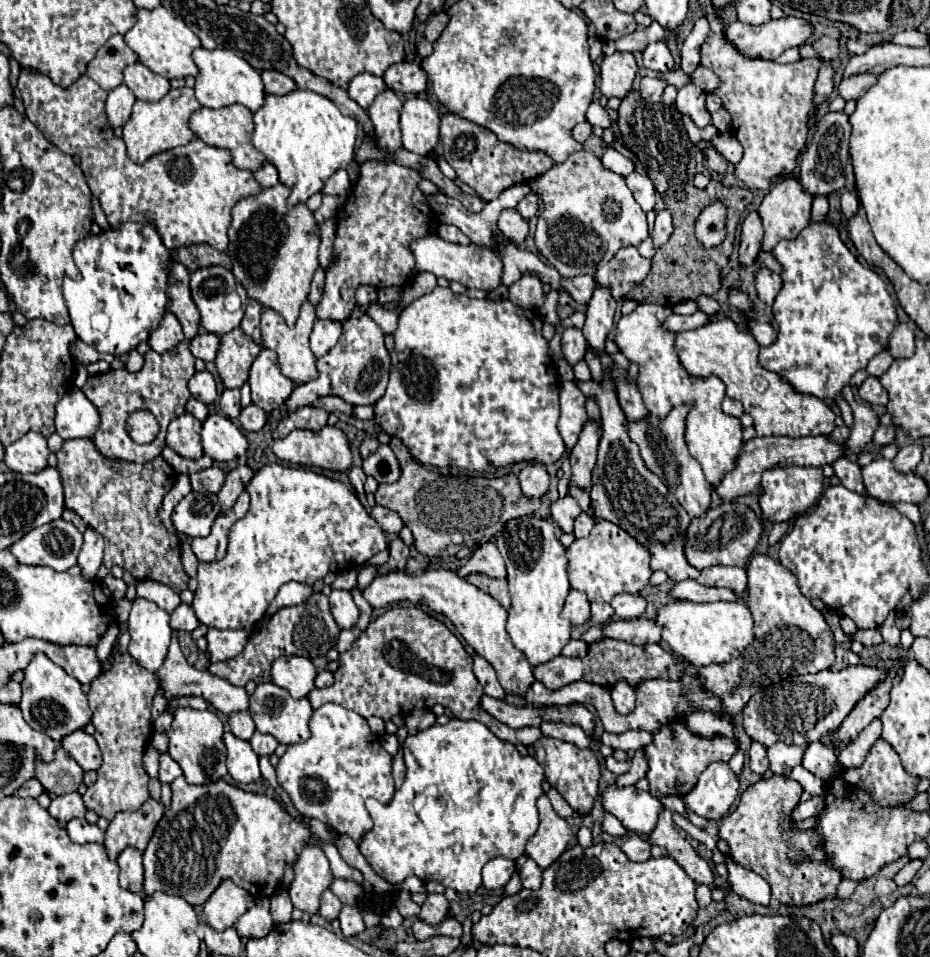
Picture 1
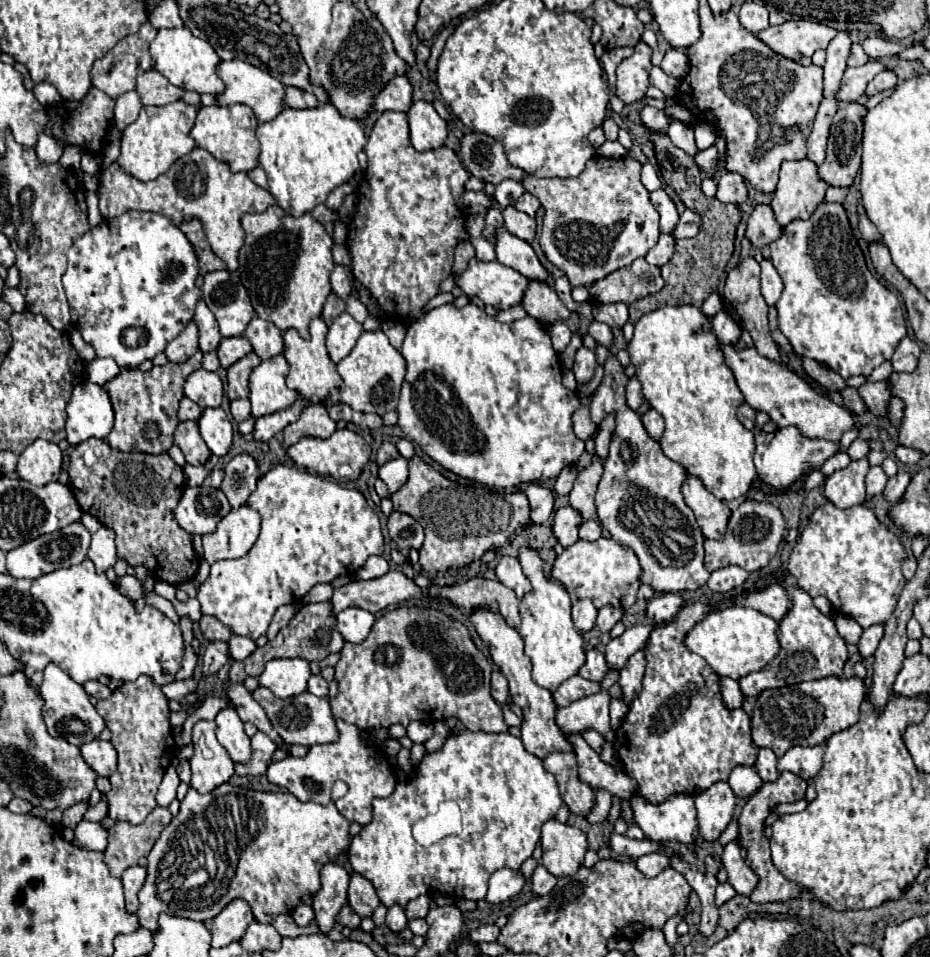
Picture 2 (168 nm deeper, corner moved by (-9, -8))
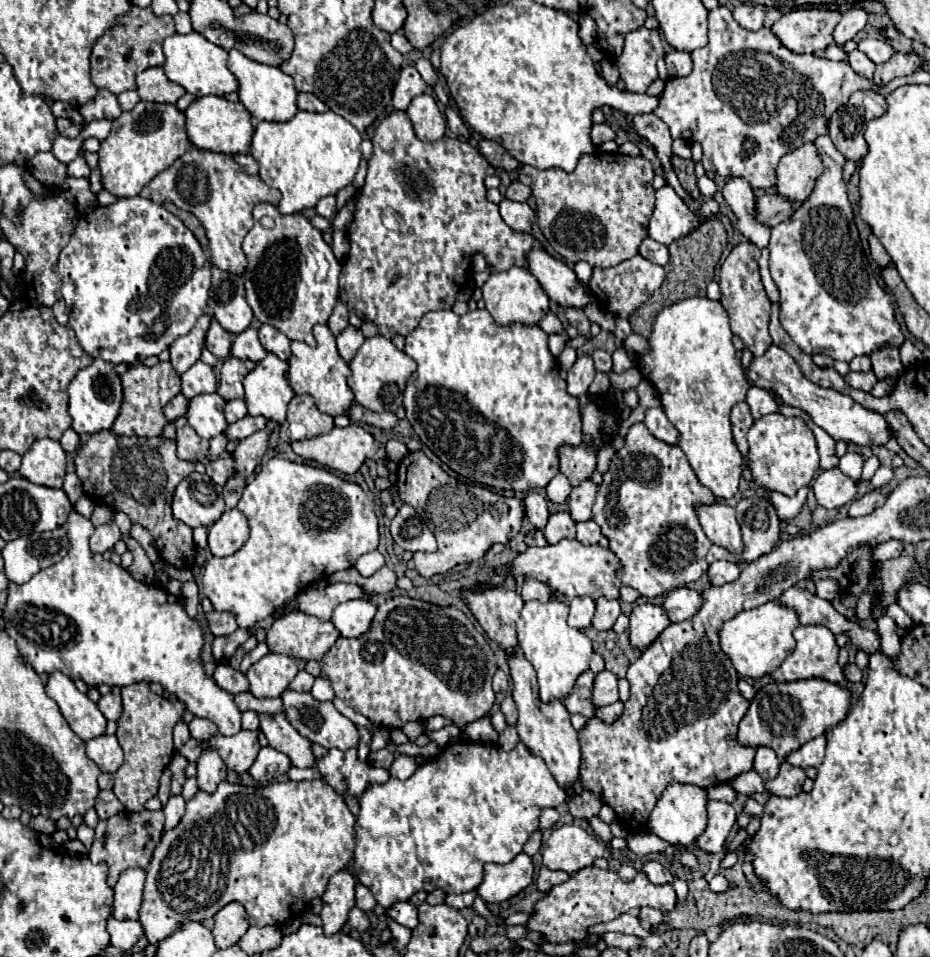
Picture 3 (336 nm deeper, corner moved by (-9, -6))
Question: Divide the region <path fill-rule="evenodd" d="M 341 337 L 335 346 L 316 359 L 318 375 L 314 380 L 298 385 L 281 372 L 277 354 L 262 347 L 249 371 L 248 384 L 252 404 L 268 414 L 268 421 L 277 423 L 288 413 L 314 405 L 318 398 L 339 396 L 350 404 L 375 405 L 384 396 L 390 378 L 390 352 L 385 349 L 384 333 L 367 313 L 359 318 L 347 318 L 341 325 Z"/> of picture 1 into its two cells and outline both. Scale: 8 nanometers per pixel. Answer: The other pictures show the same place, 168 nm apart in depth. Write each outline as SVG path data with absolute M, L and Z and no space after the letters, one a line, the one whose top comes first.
M367 313L359 318L347 318L341 325L341 337L335 346L316 359L318 375L314 380L294 387L288 400L268 415L268 421L277 423L288 413L314 405L318 398L339 396L350 404L375 405L384 396L390 378L390 352L385 349L384 333Z
M264 347L251 365L248 384L252 404L268 415L288 400L296 386L281 372L277 354Z

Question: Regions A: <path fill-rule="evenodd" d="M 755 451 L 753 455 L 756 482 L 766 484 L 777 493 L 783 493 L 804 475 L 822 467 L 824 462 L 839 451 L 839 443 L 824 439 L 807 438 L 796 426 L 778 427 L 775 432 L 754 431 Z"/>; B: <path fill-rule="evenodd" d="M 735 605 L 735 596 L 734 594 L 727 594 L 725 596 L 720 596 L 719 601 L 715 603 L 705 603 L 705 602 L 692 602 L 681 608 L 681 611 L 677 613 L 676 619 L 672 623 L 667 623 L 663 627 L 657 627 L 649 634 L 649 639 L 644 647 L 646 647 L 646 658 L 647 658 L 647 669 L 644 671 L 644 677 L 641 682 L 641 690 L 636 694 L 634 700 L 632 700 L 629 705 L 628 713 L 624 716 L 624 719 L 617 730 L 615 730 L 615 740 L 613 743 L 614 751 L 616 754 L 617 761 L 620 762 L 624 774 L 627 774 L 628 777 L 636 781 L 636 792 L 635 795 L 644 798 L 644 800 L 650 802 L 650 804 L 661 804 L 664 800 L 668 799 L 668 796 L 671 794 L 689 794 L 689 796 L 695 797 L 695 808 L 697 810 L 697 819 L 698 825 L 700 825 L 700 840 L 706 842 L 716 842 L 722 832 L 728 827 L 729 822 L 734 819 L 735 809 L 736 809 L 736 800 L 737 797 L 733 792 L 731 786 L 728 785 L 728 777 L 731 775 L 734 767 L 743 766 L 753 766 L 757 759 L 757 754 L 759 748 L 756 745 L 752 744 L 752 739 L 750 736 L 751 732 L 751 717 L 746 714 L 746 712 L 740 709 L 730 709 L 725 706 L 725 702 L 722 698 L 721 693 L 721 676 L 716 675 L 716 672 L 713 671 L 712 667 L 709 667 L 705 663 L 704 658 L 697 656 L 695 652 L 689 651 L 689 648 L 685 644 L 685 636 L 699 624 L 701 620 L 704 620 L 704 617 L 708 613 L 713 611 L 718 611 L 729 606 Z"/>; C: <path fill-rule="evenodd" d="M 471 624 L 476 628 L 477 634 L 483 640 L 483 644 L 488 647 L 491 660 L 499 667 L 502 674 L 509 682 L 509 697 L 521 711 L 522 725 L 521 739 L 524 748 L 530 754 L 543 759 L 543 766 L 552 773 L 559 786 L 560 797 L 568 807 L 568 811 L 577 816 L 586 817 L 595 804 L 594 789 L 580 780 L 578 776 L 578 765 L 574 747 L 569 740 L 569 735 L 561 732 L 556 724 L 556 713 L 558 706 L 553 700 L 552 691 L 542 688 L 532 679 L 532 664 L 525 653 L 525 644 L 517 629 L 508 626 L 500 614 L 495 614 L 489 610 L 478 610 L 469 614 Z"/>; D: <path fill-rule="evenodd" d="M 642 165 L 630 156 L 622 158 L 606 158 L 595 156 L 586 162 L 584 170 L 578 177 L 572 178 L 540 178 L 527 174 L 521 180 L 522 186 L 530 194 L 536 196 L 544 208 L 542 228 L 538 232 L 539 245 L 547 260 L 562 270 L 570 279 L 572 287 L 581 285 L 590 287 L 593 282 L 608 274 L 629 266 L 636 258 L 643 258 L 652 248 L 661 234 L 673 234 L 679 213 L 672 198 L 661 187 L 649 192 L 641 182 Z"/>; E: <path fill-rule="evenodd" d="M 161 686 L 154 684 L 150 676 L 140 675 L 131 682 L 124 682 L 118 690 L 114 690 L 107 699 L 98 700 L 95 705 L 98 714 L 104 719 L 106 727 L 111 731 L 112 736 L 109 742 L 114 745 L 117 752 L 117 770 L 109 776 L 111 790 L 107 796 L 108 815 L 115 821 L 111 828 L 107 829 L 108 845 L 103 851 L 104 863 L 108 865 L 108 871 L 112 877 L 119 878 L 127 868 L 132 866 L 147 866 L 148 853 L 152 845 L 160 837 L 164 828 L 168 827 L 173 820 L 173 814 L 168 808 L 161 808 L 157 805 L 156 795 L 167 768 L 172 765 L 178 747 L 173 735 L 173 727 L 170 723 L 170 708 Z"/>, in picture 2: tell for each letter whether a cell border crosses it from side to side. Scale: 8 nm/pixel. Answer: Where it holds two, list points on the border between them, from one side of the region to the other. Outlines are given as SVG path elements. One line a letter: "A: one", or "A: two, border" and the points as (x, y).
A: one
B: two, border (726, 781), (716, 781), (694, 796)
C: two, border (573, 753), (554, 751), (542, 758)
D: two, border (651, 192), (649, 200), (657, 212), (658, 230), (661, 233)
E: two, border (157, 805), (139, 823), (133, 824), (124, 820), (115, 821)

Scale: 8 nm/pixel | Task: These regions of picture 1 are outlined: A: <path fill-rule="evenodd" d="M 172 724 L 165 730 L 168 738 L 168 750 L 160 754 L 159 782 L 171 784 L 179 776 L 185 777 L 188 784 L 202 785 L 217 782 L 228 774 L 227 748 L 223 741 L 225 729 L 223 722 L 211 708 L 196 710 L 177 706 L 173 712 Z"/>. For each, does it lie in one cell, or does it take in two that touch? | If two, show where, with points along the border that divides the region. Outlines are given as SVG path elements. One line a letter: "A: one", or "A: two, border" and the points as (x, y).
A: two, border (166, 752), (179, 766), (182, 775)

